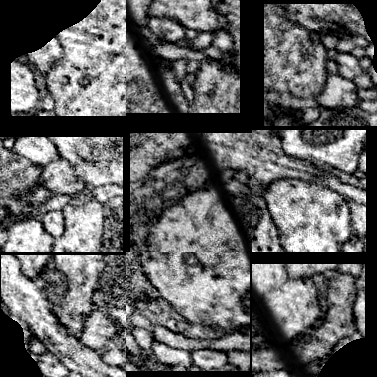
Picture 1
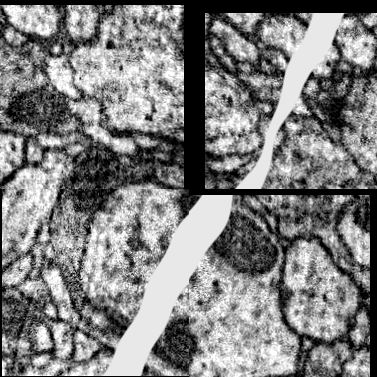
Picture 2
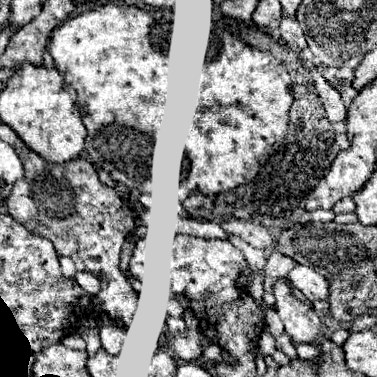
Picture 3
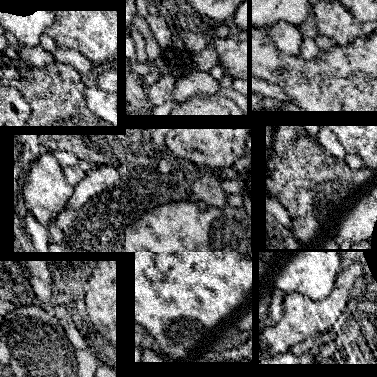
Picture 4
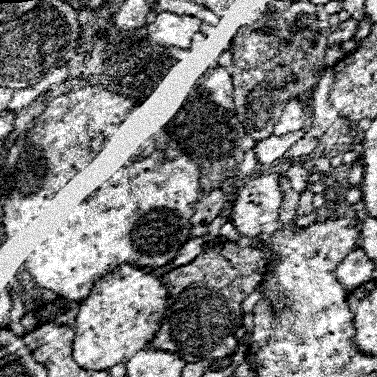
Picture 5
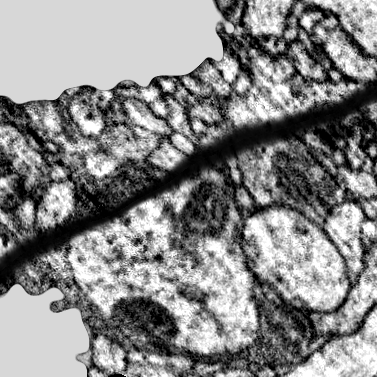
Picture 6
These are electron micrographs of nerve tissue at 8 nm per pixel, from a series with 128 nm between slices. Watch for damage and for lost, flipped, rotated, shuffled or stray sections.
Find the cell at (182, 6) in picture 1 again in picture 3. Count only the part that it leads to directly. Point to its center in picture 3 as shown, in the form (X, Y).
(107, 370)

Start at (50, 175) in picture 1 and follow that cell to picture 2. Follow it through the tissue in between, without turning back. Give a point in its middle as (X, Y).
(91, 110)

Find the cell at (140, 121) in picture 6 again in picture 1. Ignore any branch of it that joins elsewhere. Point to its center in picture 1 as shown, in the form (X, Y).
(35, 144)

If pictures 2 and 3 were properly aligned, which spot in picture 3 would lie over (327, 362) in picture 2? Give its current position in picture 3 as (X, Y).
(29, 46)

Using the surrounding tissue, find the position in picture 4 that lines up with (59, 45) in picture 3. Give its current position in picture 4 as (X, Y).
(271, 310)

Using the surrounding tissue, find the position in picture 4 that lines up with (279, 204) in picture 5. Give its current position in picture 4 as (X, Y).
(211, 106)

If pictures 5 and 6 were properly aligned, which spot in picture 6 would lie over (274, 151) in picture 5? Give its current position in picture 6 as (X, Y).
(159, 132)

